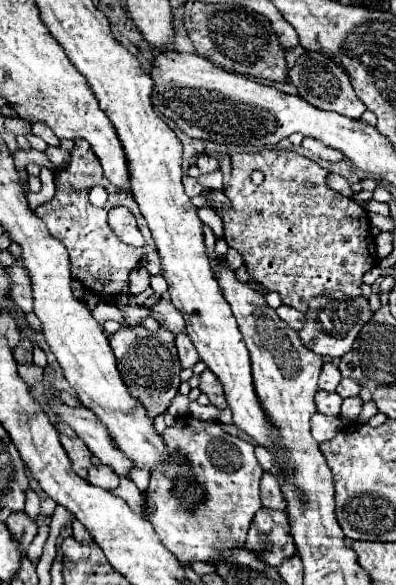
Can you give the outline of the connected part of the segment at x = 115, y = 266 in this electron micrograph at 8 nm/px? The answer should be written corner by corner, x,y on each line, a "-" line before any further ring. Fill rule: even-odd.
83,139
75,141
75,149
71,151
71,161
69,165
57,173
55,177
55,197
49,203
43,203
35,209
35,215
39,219
43,219
43,223
47,225
49,233
53,237
57,237
69,251
69,261
71,261
71,275
73,279
81,281
87,289
95,291
99,297
113,297
119,295
125,287
127,287
127,277
131,273
131,269
135,265
139,265
139,261
145,257
145,253
155,251
155,243
151,237
151,231
147,229
147,223
131,195
131,191
119,189
115,185
111,185
101,169
101,163
97,159
97,155
93,155
93,149
89,143
85,143
-
101,185
105,187
105,191
109,193
107,203
103,207
95,207
93,203
89,203
89,189
-
117,205
125,205
137,219
137,227
141,229
141,235
145,237
145,245
143,247
131,247
125,245
107,225
107,213
111,207

